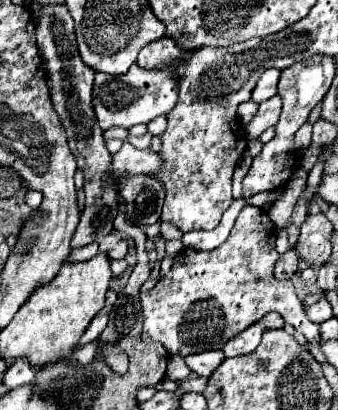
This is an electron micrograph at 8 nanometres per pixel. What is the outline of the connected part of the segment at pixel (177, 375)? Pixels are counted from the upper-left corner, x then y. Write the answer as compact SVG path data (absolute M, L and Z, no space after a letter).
M171 356L169 364L167 364L167 378L173 382L183 382L189 376L189 368L185 366L181 356Z

